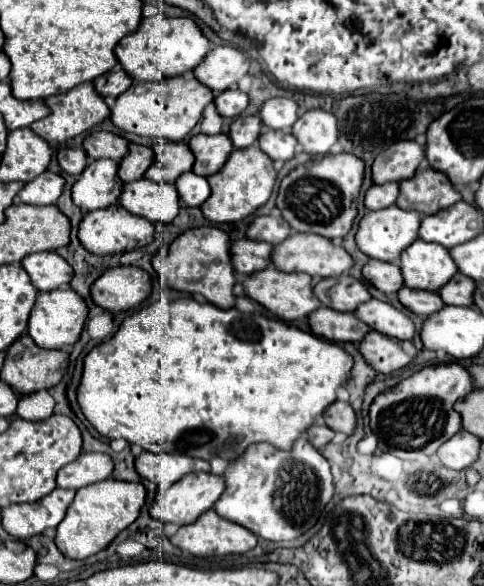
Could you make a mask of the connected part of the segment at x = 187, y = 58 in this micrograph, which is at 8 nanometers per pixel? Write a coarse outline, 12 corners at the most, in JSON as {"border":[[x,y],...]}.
{"border":[[144,18],[114,54],[140,82],[192,72],[212,50],[192,18]]}

